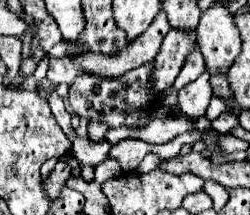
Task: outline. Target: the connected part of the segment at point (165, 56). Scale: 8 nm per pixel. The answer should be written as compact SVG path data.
M171 28L155 56L155 88L167 90L177 78L185 56L195 50L195 32L187 28Z

